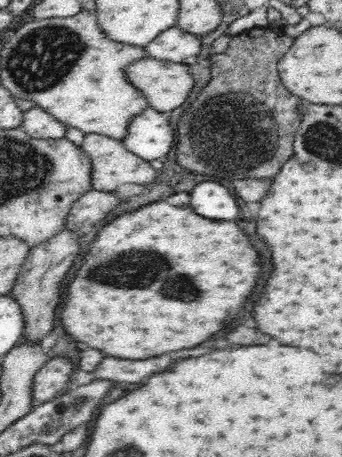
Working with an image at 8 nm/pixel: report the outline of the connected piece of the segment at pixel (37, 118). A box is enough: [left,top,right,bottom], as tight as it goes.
[21,106,66,138]

